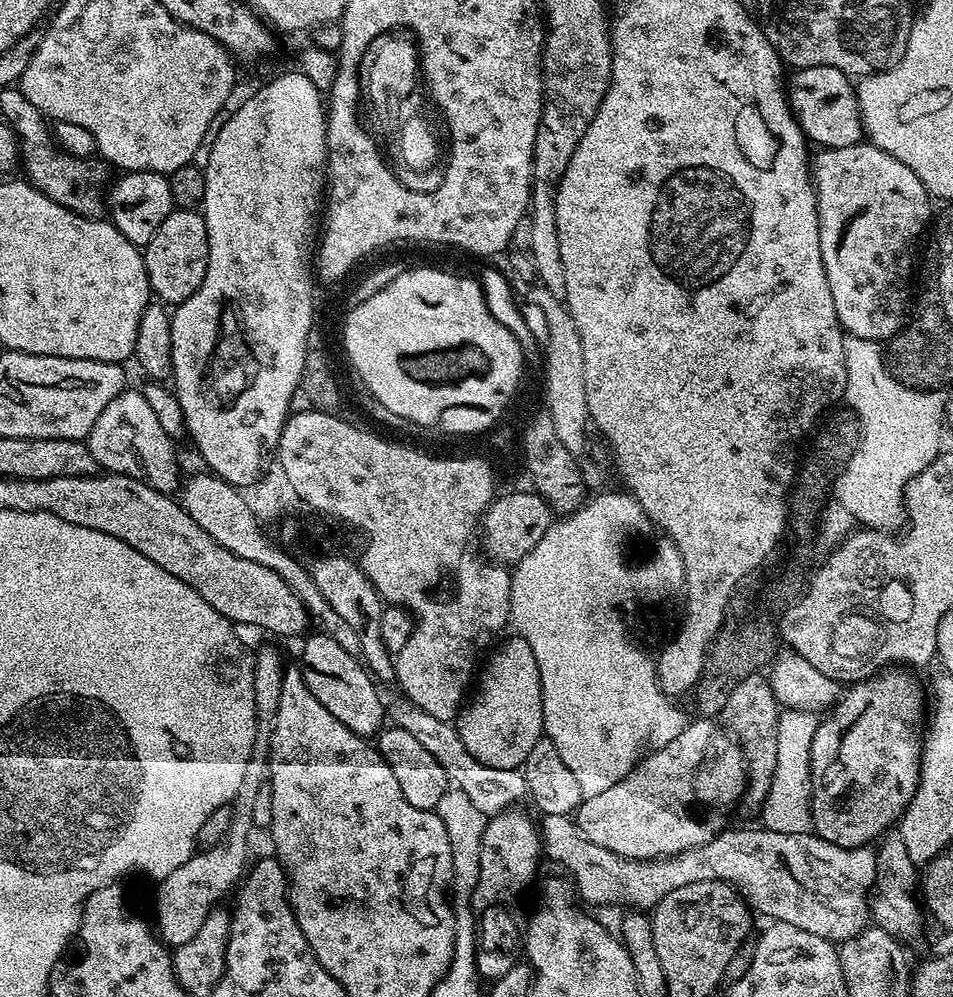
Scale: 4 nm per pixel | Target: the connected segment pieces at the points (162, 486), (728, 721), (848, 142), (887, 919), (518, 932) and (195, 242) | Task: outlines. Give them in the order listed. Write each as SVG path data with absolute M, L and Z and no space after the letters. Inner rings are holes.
M126 388L102 410L91 434L87 436L88 452L107 473L118 473L146 482L165 494L175 493L182 482L174 441L162 429L155 413L137 389Z
M757 674L746 677L738 682L738 686L734 686L734 694L730 694L730 699L719 714L724 727L743 747L748 766L748 782L742 800L752 808L759 809L763 805L774 778L774 766L778 766L778 724L781 709L769 681Z
M834 66L795 69L787 77L786 95L792 116L813 145L820 144L816 146L821 149L841 148L854 146L865 139L864 123L860 121L860 108L856 105L856 90L853 81L842 70L834 70Z
M899 830L885 832L875 853L876 886L870 897L871 919L874 921L875 927L884 928L901 942L916 940L924 932L925 916L917 897L915 900L911 896L911 892L915 888L917 891L918 888L917 861L912 860L910 854L906 854L906 842L902 842L902 834Z
M513 806L491 817L482 834L482 862L476 896L493 912L482 916L483 924L478 932L476 961L485 981L497 980L510 970L514 957L510 953L518 948L522 936L522 924L512 917L512 903L524 892L524 887L536 876L536 867L542 861L542 845L537 825L519 807ZM485 920L485 924L484 924Z
M176 208L166 222L158 226L158 234L143 245L142 251L152 296L168 306L182 303L200 289L202 278L206 278L210 246L203 215L190 208Z

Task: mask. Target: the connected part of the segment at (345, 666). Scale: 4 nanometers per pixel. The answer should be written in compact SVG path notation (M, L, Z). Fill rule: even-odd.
M321 630L313 631L304 642L298 664L304 673L306 686L310 686L310 694L314 694L314 698L318 698L318 702L322 702L322 706L326 706L326 710L330 710L330 714L334 714L334 718L354 734L375 737L385 727L386 704L380 701L377 681L367 667Z

